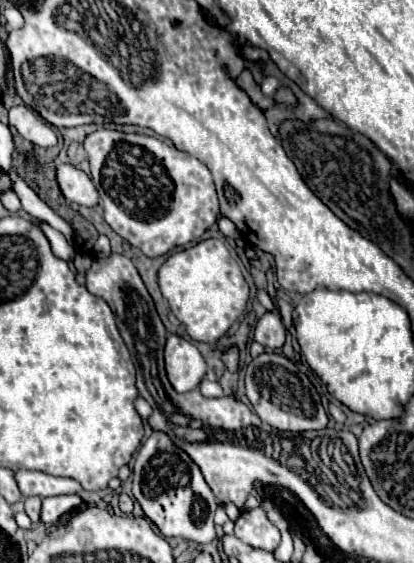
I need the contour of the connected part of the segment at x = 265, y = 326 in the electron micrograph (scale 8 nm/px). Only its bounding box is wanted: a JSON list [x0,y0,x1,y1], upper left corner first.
[255,313,285,349]

